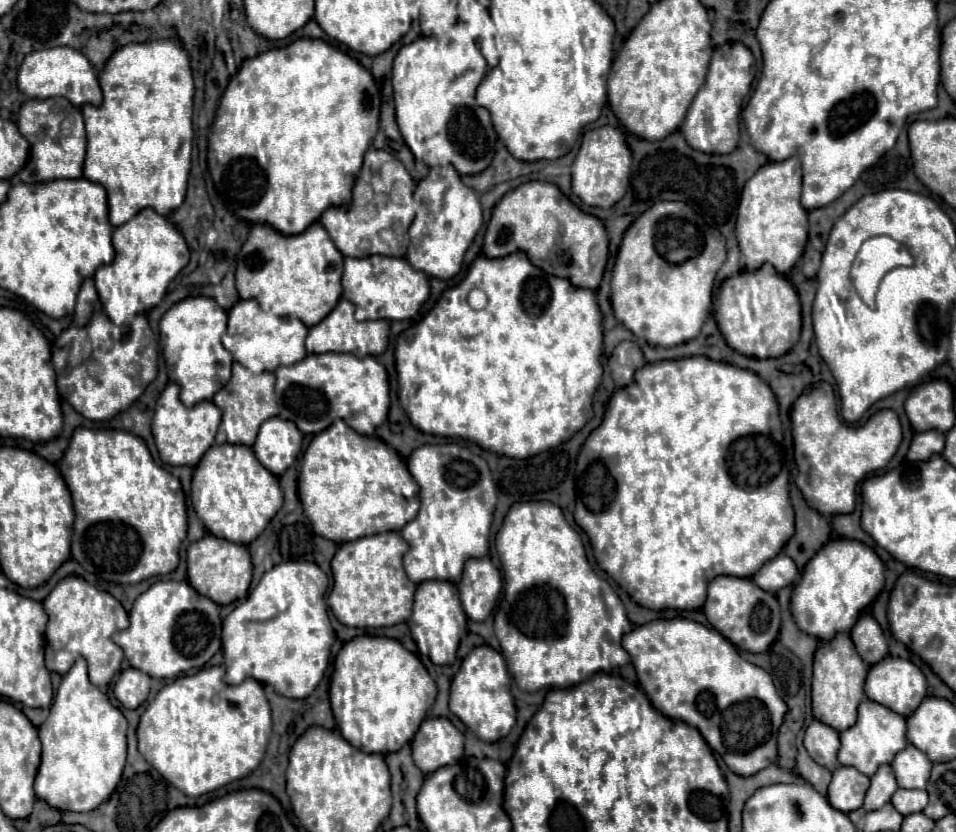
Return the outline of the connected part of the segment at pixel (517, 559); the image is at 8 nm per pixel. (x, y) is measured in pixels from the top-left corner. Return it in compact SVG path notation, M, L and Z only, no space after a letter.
M552 502L514 504L496 534L496 550L504 572L504 600L494 616L494 632L520 690L538 692L544 686L572 688L596 672L610 672L630 662L630 654L620 644L622 636L632 630L624 604L612 586L592 570L580 534L568 526L558 506Z

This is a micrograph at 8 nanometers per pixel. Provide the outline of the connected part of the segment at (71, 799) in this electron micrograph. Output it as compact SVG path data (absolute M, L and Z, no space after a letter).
M78 658L62 676L46 722L38 728L42 742L42 764L34 792L52 808L62 812L90 812L116 790L126 762L126 718L110 704L86 674L86 660Z

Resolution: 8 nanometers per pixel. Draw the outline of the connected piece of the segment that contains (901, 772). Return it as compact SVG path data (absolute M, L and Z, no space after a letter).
M908 744L902 752L896 754L892 762L892 770L896 774L900 788L926 788L926 782L930 778L932 762L922 754L916 746Z

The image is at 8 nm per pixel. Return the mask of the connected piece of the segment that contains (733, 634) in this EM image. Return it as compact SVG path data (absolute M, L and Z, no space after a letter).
M716 576L708 584L704 614L714 630L718 630L724 638L728 638L736 648L746 652L768 650L780 630L780 604L776 596L766 594L762 588L754 586L750 578Z

